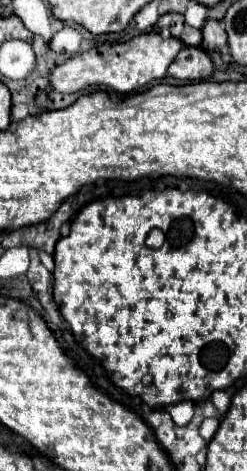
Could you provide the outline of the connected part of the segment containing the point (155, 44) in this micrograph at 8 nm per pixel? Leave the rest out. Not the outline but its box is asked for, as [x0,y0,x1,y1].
[50,31,184,93]

